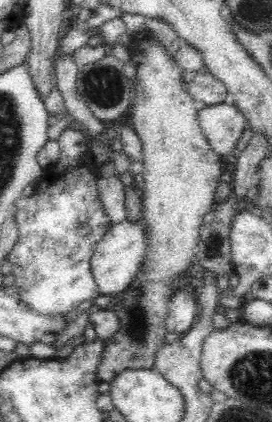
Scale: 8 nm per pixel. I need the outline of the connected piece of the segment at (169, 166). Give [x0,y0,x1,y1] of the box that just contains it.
[96,32,222,382]

